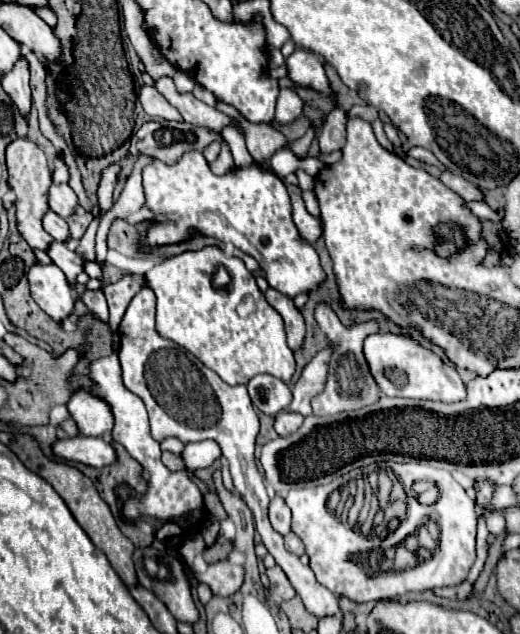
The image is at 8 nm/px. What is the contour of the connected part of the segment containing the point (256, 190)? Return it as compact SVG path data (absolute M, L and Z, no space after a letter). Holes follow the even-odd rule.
M185 151L171 167L153 157L153 161L143 167L143 189L145 207L155 215L155 225L151 225L139 241L139 251L185 243L193 233L209 235L223 243L231 241L237 249L257 259L267 283L289 299L319 289L327 279L317 251L311 243L303 243L291 219L287 187L275 173L257 163L243 169L233 167L225 175L215 175L201 151ZM169 215L177 215L177 219Z

